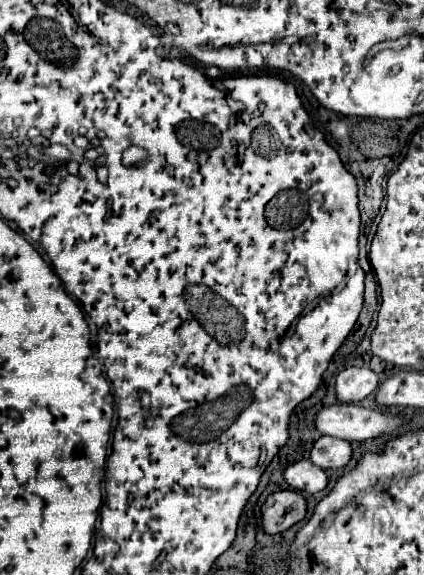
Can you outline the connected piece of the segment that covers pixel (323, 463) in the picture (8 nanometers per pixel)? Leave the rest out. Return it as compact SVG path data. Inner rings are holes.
M319 437L309 459L321 469L339 469L351 459L351 443L335 437Z

